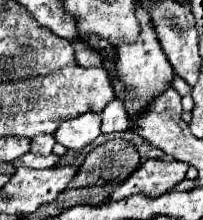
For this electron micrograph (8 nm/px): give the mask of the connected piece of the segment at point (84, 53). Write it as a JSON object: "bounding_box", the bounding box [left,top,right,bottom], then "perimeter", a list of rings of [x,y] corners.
{"bounding_box":[71,42,103,66],"perimeter":[[[71,42],[73,50],[75,50],[75,60],[81,64],[81,66],[101,66],[103,60],[101,56],[95,52],[95,50],[89,50],[83,42]]]}

